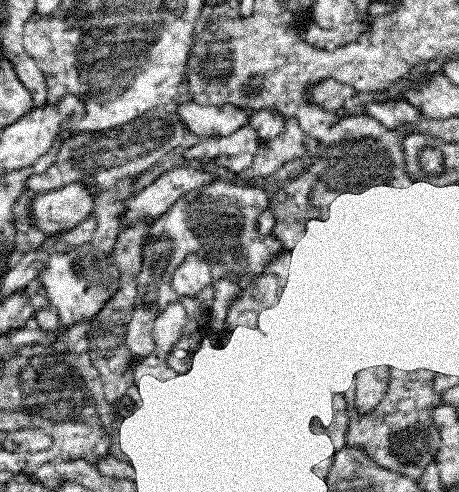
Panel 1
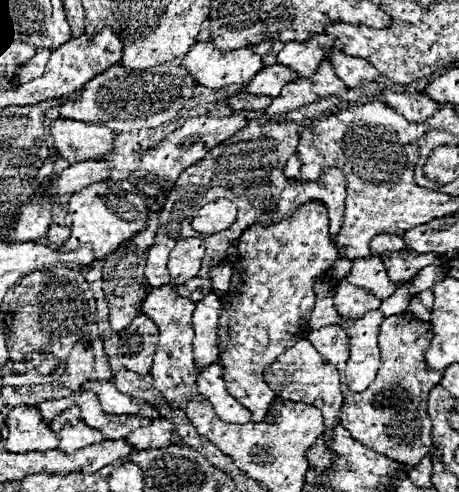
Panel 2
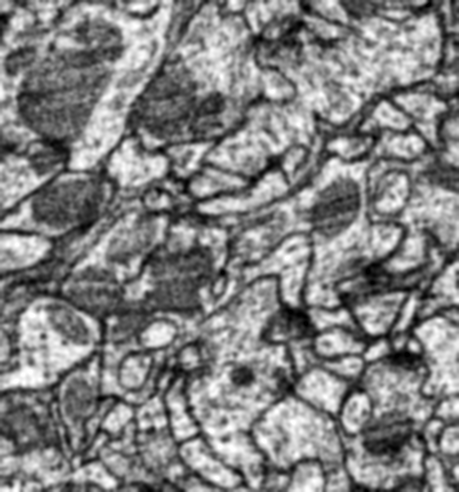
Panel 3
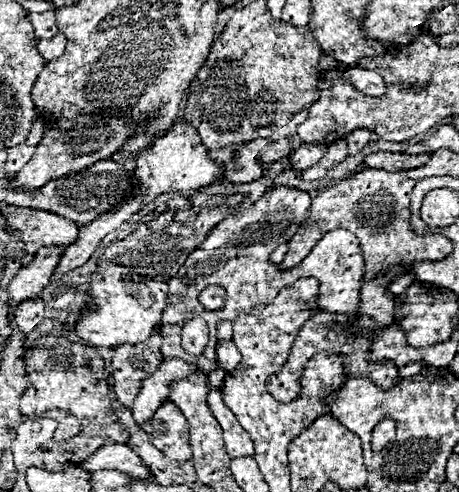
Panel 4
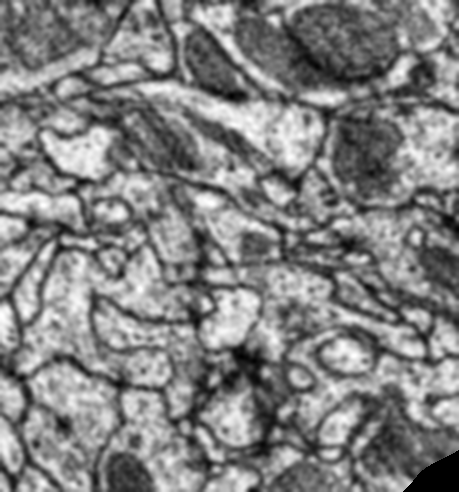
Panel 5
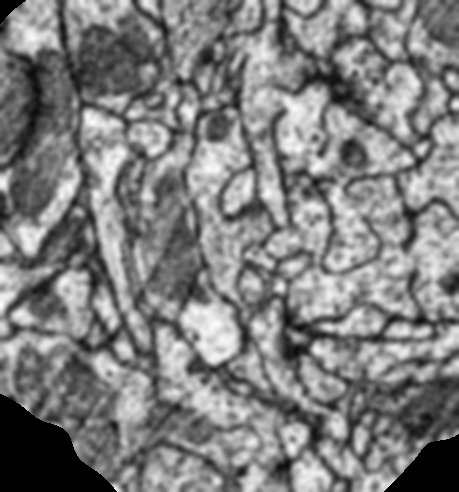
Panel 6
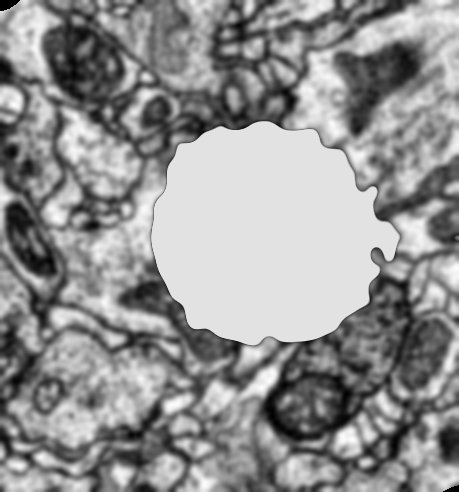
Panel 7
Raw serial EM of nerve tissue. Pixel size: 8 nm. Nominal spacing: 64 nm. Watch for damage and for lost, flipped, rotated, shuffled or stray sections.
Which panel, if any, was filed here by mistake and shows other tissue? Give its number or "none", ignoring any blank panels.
7

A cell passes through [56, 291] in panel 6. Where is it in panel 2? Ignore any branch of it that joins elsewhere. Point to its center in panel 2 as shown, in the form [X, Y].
[78, 142]

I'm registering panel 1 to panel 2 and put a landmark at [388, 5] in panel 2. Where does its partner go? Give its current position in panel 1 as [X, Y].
[350, 17]

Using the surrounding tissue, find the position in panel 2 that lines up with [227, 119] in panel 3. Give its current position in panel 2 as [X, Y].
[300, 20]

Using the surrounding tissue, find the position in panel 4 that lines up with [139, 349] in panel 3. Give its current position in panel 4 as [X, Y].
[196, 312]

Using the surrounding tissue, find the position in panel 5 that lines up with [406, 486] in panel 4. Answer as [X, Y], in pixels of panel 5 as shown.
[110, 491]

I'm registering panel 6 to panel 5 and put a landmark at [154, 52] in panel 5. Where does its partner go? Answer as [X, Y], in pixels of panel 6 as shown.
[80, 290]

